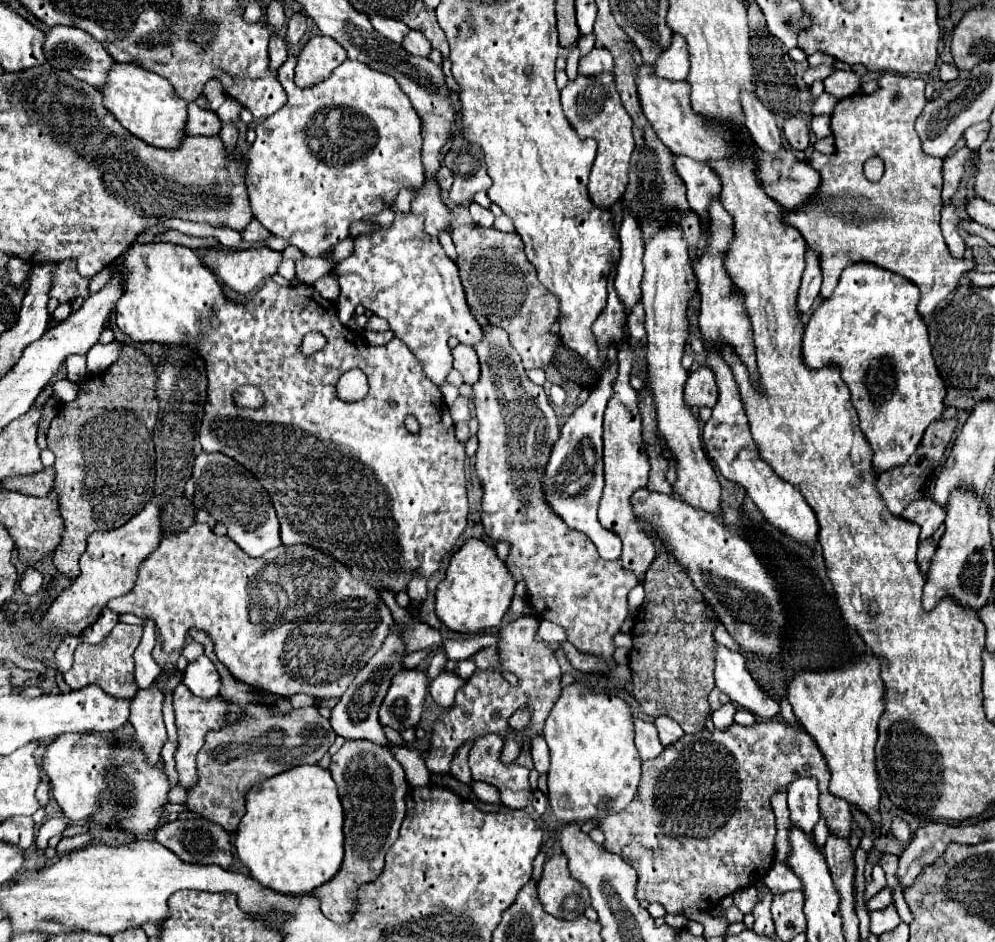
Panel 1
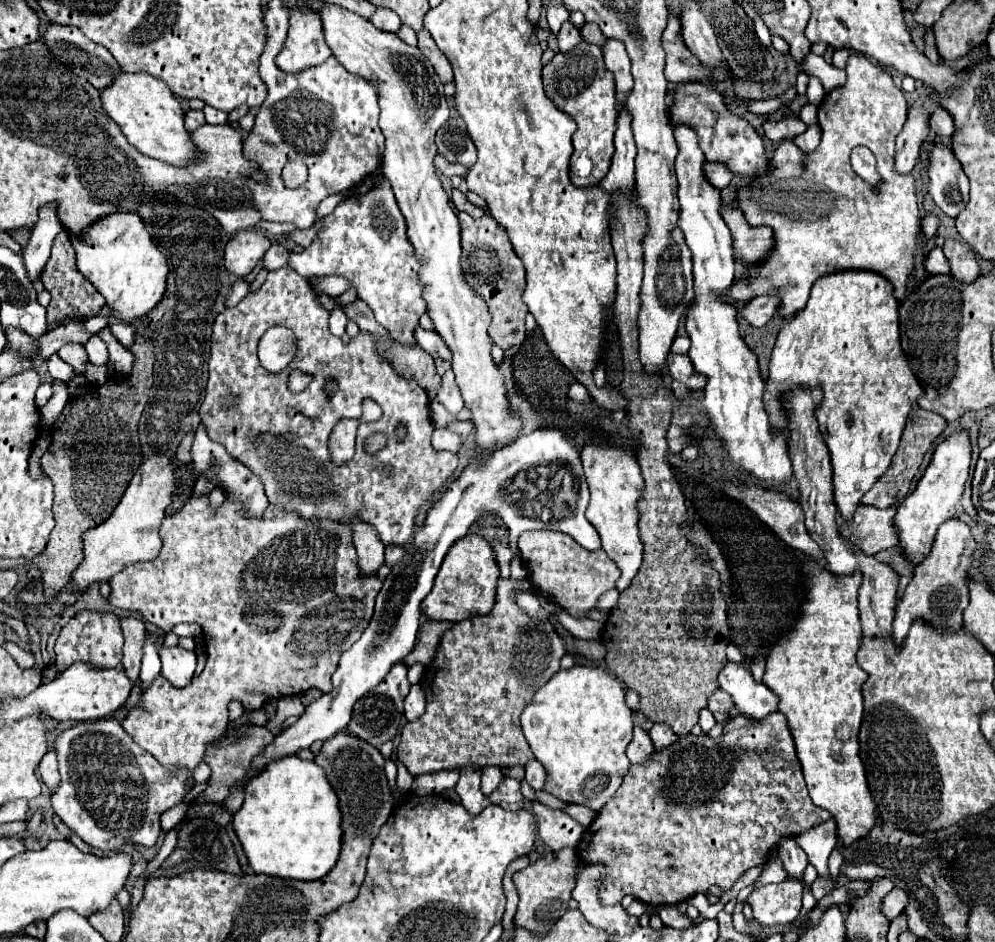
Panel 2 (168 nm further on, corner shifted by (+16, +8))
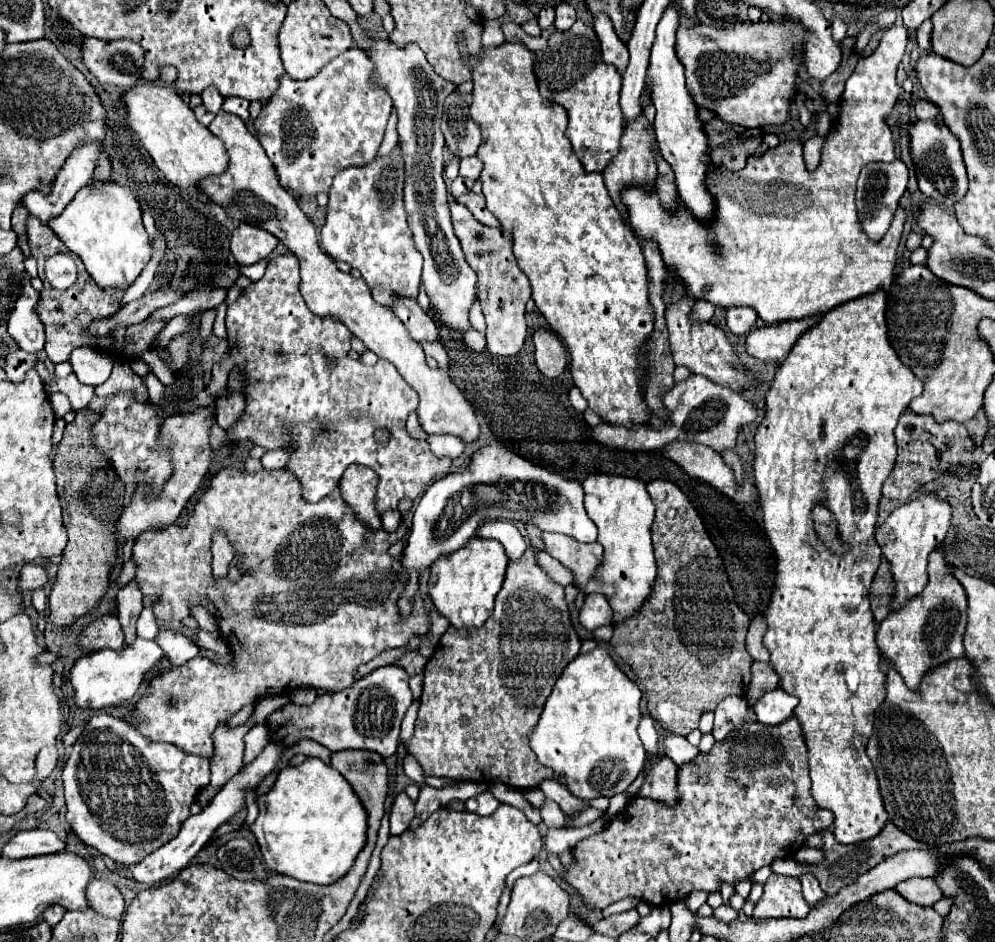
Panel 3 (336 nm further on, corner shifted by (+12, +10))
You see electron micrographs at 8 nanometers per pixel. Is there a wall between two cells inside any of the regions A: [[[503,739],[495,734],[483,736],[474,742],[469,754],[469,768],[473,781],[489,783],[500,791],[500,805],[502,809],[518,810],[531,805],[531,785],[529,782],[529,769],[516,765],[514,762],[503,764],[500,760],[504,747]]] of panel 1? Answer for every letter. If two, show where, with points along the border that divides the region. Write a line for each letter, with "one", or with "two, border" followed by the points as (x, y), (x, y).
A: one

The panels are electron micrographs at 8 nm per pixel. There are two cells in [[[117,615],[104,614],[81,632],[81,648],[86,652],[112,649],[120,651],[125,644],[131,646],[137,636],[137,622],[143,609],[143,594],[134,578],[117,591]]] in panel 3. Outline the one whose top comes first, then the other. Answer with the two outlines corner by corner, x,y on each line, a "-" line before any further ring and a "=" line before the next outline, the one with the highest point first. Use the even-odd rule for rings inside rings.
134,578
123,589
117,591
115,604
117,618
125,636
125,644
131,646
137,636
137,622
143,609
143,594
137,579
=
104,614
81,632
81,648
86,652
100,651
100,649
112,649
120,651
125,647
125,636
121,629
117,616

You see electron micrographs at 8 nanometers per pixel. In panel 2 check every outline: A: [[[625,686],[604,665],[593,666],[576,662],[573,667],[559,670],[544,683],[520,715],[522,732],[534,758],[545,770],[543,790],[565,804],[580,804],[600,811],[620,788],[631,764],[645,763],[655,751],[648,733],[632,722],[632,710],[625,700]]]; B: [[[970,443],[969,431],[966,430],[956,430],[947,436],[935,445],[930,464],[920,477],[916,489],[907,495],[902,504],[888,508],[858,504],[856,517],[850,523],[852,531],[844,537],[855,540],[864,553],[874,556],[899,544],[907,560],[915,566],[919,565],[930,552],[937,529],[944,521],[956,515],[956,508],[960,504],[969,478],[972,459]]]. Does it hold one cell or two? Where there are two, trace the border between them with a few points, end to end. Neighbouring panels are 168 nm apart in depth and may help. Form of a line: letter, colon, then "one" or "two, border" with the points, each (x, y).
A: two, border (633, 724), (632, 736), (625, 749), (627, 759), (631, 763)
B: two, border (897, 506), (893, 517), (893, 524), (899, 543)

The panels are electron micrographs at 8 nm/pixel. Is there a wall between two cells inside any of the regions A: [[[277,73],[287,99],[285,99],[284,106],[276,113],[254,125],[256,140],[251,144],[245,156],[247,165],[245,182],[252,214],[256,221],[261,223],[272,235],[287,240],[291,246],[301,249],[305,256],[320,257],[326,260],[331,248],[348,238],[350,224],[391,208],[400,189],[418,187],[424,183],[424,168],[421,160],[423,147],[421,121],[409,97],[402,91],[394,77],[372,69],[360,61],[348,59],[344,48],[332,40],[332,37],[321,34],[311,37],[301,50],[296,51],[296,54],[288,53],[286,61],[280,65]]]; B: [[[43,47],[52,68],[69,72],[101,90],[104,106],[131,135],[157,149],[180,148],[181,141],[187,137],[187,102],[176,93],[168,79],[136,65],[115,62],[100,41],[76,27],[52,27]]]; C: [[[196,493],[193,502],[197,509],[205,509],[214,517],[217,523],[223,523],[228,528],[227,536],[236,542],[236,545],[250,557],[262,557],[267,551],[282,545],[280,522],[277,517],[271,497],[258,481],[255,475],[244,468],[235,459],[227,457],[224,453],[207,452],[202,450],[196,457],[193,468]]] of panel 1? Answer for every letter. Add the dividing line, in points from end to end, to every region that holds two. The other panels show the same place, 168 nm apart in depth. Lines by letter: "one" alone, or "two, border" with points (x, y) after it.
A: two, border (296, 54), (293, 81), (301, 87), (320, 82), (347, 58)
B: two, border (115, 62), (109, 68), (106, 84), (101, 90)
C: one

